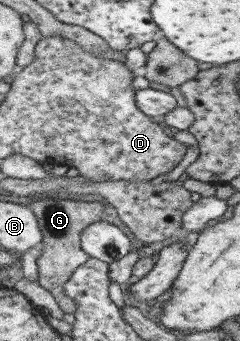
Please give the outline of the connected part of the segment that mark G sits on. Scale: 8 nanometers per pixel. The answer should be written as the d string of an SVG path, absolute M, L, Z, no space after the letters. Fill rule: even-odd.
M43 194L30 199L31 203L28 207L35 215L42 236L40 244L43 244L41 254L36 258L38 272L36 282L55 299L63 313L72 313L75 310L75 303L62 293L62 284L68 279L72 270L90 257L81 250L79 235L88 224L104 220L103 204L81 200L60 200L56 195Z

